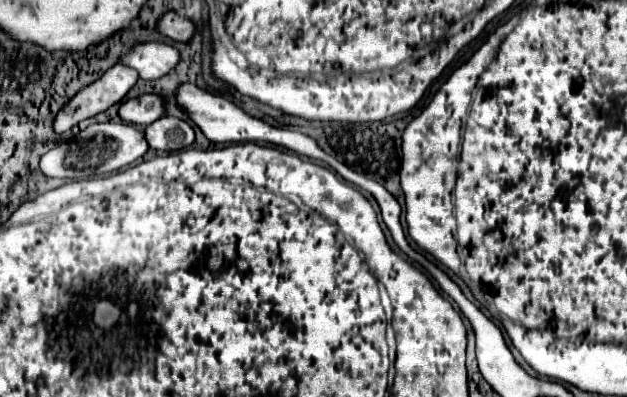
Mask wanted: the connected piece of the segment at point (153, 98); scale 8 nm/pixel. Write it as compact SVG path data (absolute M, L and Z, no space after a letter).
M146 93L140 97L128 99L120 105L122 121L132 123L132 125L140 125L140 127L148 127L150 123L158 121L164 115L166 115L166 105L164 105L162 95Z

